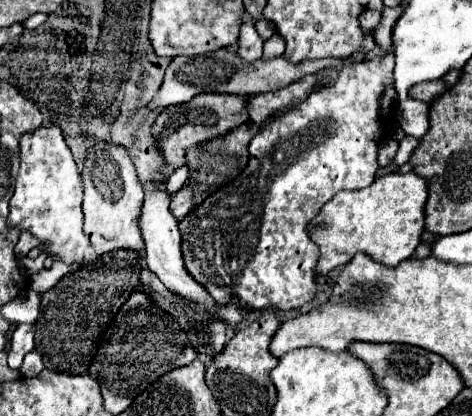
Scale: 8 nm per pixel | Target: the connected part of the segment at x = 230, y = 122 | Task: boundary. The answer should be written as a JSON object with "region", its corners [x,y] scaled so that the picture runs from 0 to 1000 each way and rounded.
{"region":[[[419,226],[403,245],[356,255],[339,269],[326,298],[326,322],[335,337],[335,356],[347,365],[352,389],[364,404],[381,404],[394,394],[390,370],[394,356],[407,346],[424,346],[441,332],[458,332],[466,322],[479,322],[483,313],[517,298],[530,288],[525,279],[525,240],[530,231],[496,231],[496,226]]]}

